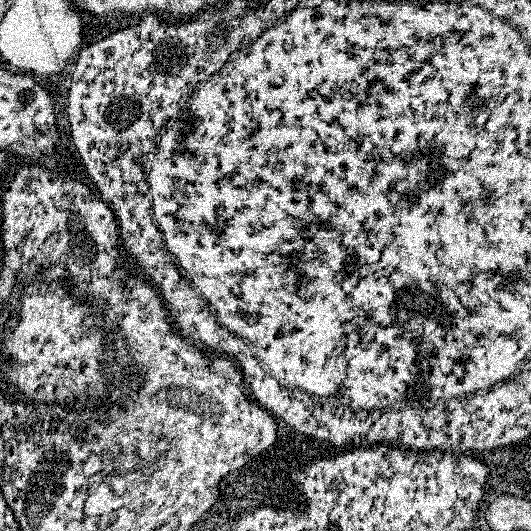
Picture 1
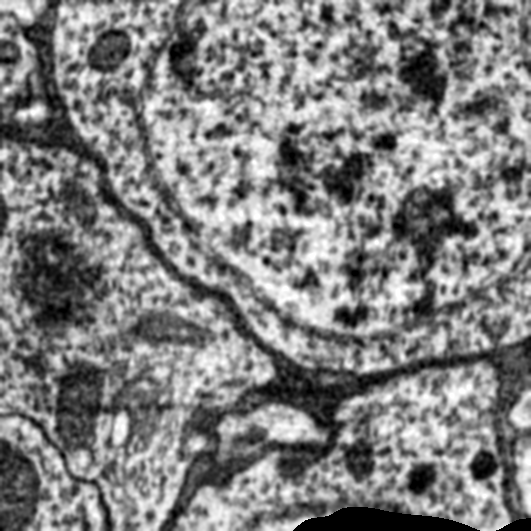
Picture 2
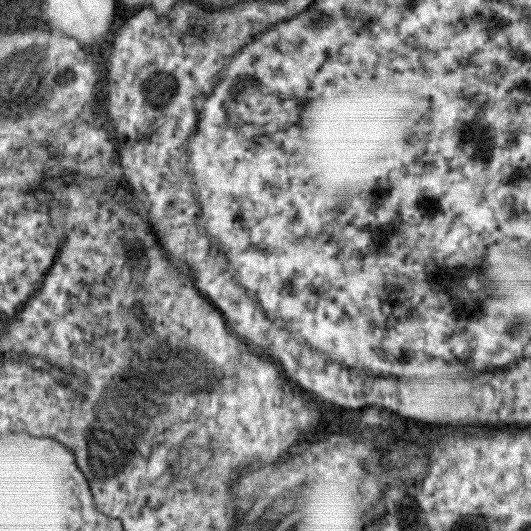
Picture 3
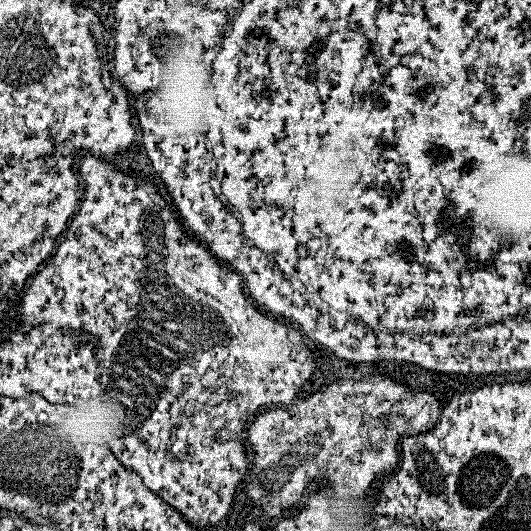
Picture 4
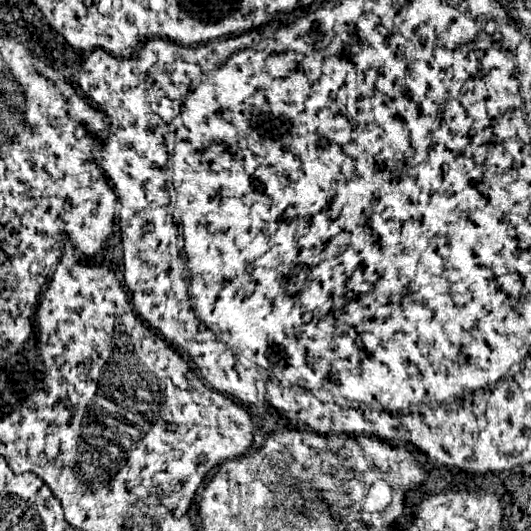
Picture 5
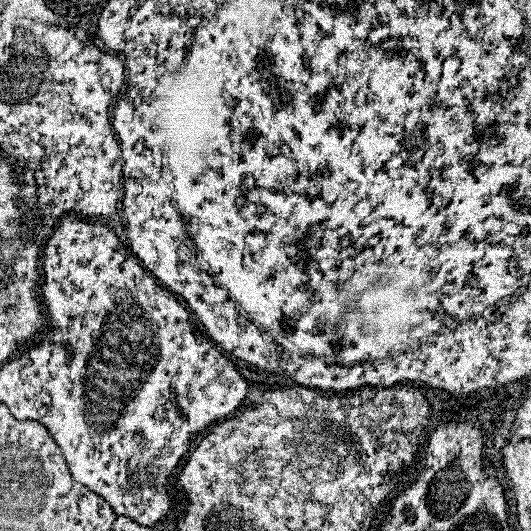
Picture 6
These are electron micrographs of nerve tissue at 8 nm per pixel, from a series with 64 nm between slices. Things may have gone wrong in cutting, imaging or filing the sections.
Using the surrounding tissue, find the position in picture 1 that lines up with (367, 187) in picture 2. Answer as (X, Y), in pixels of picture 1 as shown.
(366, 277)

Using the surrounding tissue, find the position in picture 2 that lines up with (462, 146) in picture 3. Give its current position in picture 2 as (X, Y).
(411, 82)

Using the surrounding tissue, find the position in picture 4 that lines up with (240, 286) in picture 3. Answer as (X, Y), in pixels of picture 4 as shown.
(257, 248)

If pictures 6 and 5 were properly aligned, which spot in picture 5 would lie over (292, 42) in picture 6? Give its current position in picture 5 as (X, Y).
(289, 95)

